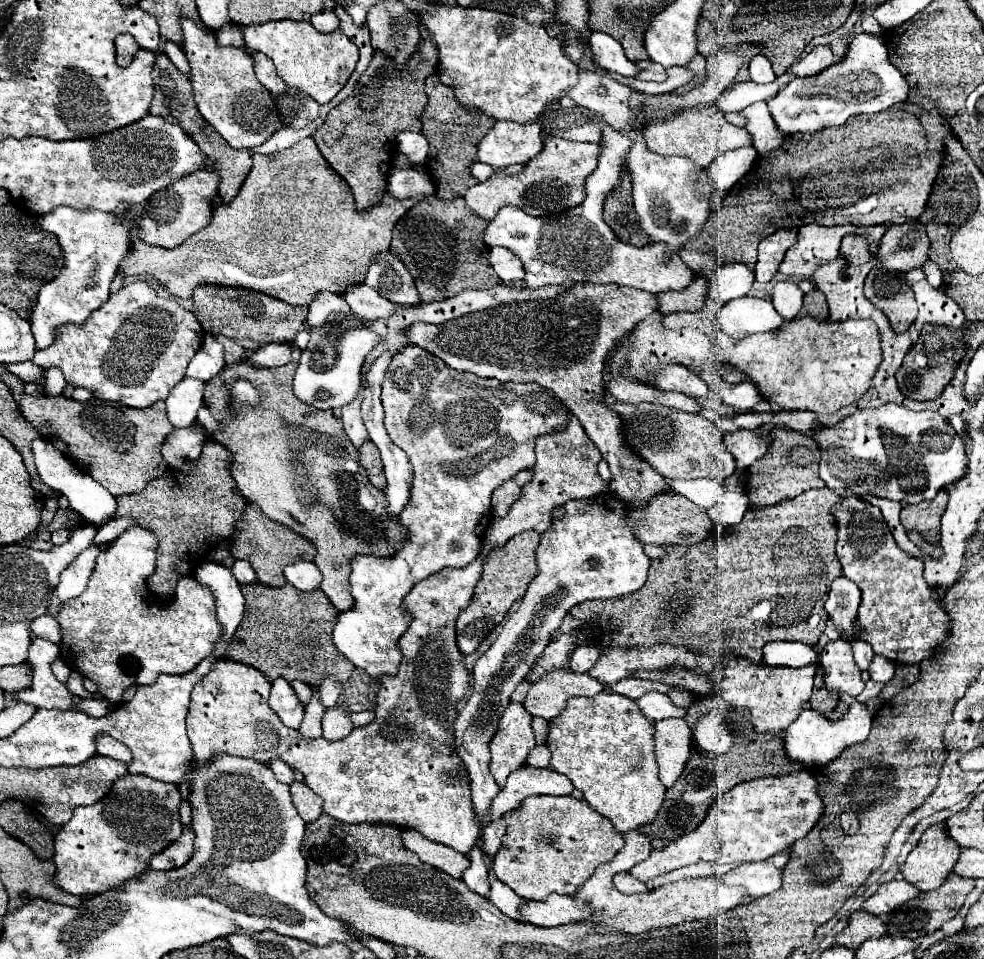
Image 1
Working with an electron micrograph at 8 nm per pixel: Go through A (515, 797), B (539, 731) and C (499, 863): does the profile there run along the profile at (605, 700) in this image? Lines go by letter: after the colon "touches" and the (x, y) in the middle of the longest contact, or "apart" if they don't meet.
A: touches (564, 775)
B: touches (548, 732)
C: touches (602, 815)

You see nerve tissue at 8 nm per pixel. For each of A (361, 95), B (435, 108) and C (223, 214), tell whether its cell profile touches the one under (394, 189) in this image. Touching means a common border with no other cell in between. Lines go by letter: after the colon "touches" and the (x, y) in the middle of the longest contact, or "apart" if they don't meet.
A: touches (387, 178)
B: touches (431, 180)
C: touches (403, 199)

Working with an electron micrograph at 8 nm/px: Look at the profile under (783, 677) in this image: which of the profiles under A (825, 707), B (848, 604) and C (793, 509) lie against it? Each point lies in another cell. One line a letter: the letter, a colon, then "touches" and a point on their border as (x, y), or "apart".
A: touches (813, 683)
B: apart
C: touches (741, 657)

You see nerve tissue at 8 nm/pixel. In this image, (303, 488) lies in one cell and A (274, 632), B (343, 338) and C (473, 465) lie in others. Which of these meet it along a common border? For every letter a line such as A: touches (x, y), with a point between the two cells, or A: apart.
A: touches (328, 599)
B: touches (294, 392)
C: touches (372, 555)

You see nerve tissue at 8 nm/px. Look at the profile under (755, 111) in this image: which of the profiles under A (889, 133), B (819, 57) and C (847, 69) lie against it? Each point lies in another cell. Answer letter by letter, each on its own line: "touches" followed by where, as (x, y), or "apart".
A: touches (774, 150)
B: apart
C: touches (773, 119)

